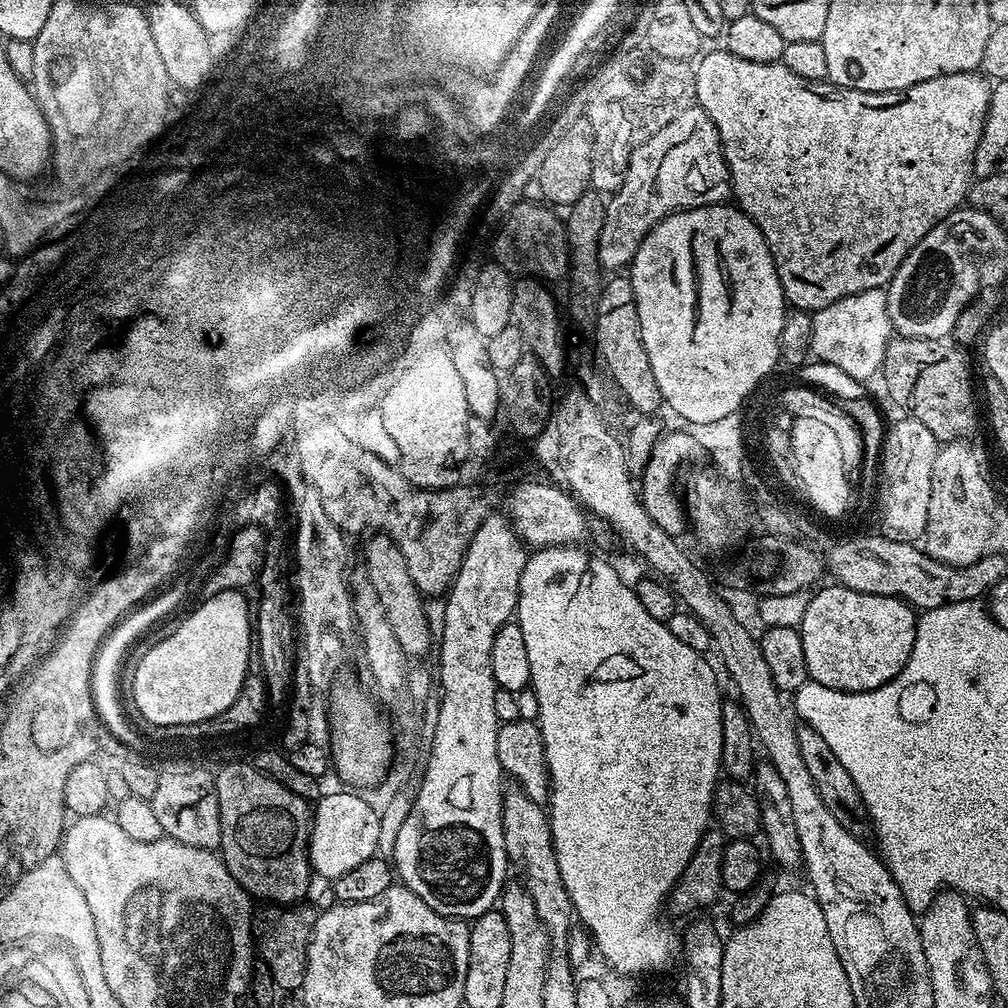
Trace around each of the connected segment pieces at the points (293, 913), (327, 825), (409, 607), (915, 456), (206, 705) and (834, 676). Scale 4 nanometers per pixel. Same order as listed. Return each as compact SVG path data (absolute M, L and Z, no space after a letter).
M264 906L254 916L254 948L264 959L264 966L272 975L272 980L282 986L285 993L299 993L308 973L308 947L312 932L316 928L317 909L304 906Z
M332 792L321 795L314 804L312 837L308 840L308 856L317 877L325 876L329 882L339 880L342 874L358 870L367 860L381 851L379 826L381 813L368 800L356 792Z
M383 534L373 535L369 540L372 541L365 546L362 560L368 567L371 585L375 587L375 593L382 600L386 617L390 620L390 627L408 656L424 658L426 657L424 655L434 648L434 640L432 644L434 633L428 624L426 597L418 590L414 578L410 578L410 566L394 541Z
M912 417L900 418L885 431L879 464L878 509L879 531L886 538L910 544L923 537L929 517L931 475L941 447L929 427Z
M224 591L214 594L208 599L201 599L200 604L165 640L160 640L144 657L140 660L140 665L137 666L136 672L131 673L132 677L132 692L134 702L137 709L141 711L142 718L147 720L149 725L156 724L157 729L162 729L170 726L181 726L183 723L202 723L203 720L214 718L218 714L222 714L227 707L230 707L236 699L239 698L240 691L243 690L244 680L247 679L250 673L248 667L248 659L253 659L254 656L254 620L250 615L250 600L248 600L243 591Z
M829 584L829 588L817 587L807 597L805 616L799 624L808 675L839 692L880 688L901 672L914 650L917 613L899 596L862 594L842 584Z

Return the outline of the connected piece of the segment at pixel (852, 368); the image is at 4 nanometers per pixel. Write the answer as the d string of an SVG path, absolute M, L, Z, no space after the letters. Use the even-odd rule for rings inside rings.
M884 288L850 294L812 313L812 351L817 361L838 366L863 382L881 371L887 344L894 336L888 313L888 293Z

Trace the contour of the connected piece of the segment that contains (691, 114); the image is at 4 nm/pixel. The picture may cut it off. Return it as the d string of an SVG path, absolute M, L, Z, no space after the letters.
M698 106L682 110L674 122L666 122L656 136L646 138L638 150L630 158L630 166L624 175L622 186L611 193L605 210L605 224L602 226L600 238L599 259L605 269L624 270L629 267L630 261L642 246L646 234L657 224L666 219L673 212L685 208L705 208L711 204L725 203L732 196L732 177L728 175L728 163L724 157L724 147L720 141L718 130L706 114Z

